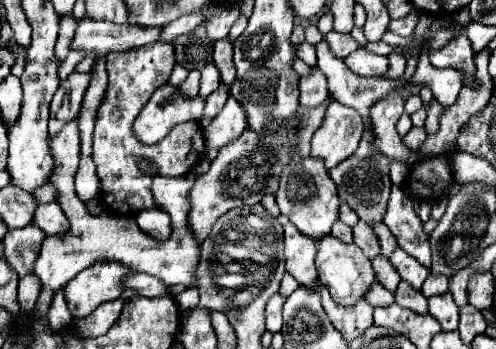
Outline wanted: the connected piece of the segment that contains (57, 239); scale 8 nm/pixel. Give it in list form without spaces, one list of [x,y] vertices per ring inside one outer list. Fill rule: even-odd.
[[[77,118],[71,120],[71,124],[65,124],[65,128],[49,142],[53,158],[55,158],[55,174],[51,174],[49,182],[57,186],[59,190],[59,204],[63,212],[67,214],[71,228],[63,234],[47,236],[47,242],[43,242],[43,250],[35,262],[35,274],[43,282],[43,290],[39,294],[37,306],[35,306],[35,316],[45,316],[53,296],[65,282],[75,278],[81,270],[89,268],[95,262],[121,262],[133,272],[145,272],[155,278],[159,278],[165,286],[173,284],[187,284],[191,278],[195,278],[195,266],[199,262],[199,246],[195,246],[195,238],[183,230],[183,218],[187,218],[187,190],[191,190],[191,182],[195,182],[195,176],[189,172],[187,176],[179,178],[155,178],[152,182],[151,190],[158,207],[166,211],[173,224],[173,234],[169,240],[155,240],[149,238],[135,226],[133,218],[125,216],[89,216],[87,208],[83,202],[77,198],[75,188],[73,188],[73,176],[79,166],[79,154],[81,154],[81,144],[79,144],[79,130],[77,130]]]

